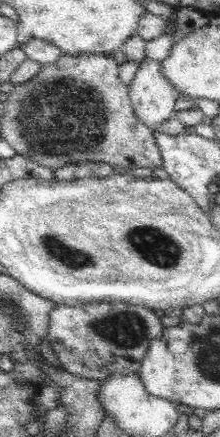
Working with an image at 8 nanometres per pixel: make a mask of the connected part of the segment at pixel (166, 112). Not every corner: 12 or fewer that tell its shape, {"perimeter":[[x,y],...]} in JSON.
{"perimeter":[[155,62],[128,88],[135,119],[151,131],[175,115],[178,97]]}

